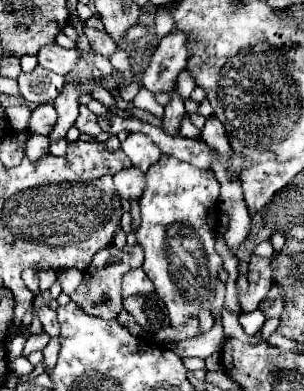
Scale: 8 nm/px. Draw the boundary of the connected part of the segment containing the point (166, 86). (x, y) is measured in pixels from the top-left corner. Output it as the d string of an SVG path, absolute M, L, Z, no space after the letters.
M170 33L162 39L146 71L142 73L142 83L150 93L170 93L170 87L176 87L176 77L188 61L186 43L186 35L182 33Z

